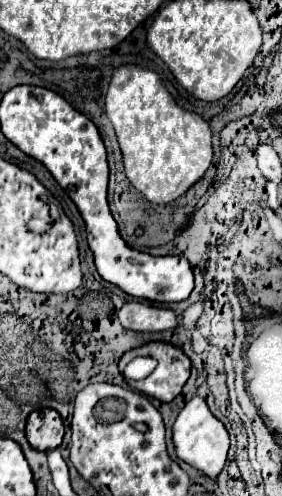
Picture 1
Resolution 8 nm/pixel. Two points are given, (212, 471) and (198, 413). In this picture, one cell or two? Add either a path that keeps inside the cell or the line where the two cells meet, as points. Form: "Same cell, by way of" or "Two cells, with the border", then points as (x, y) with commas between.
Same cell, by way of (208, 426)

